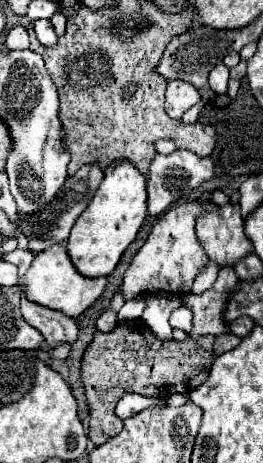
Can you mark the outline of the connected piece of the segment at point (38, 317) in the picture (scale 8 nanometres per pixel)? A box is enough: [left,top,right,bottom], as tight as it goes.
[21,299,79,349]

